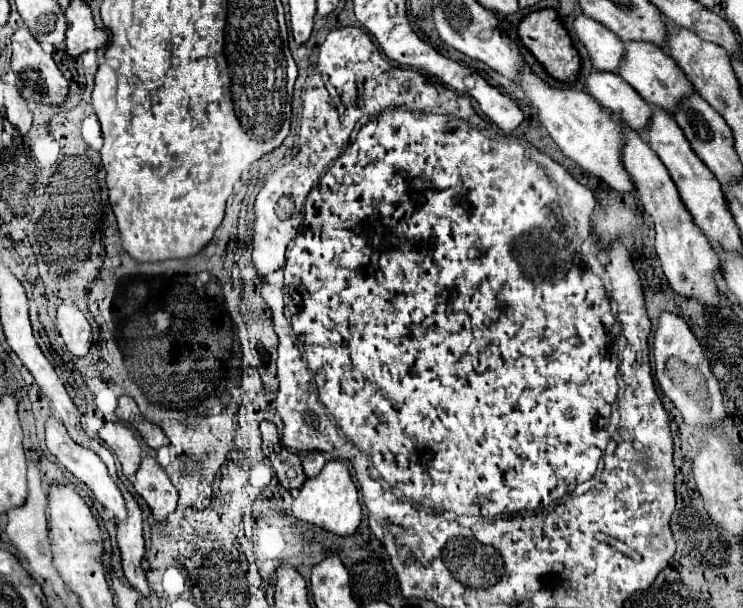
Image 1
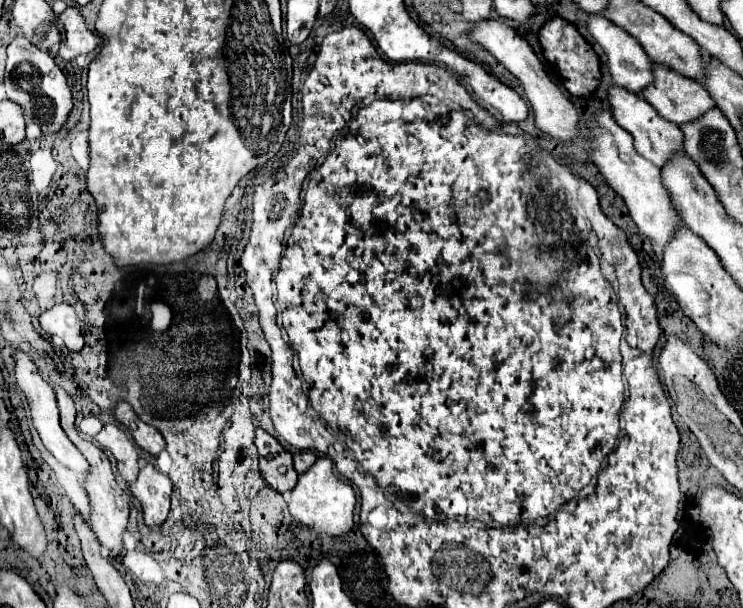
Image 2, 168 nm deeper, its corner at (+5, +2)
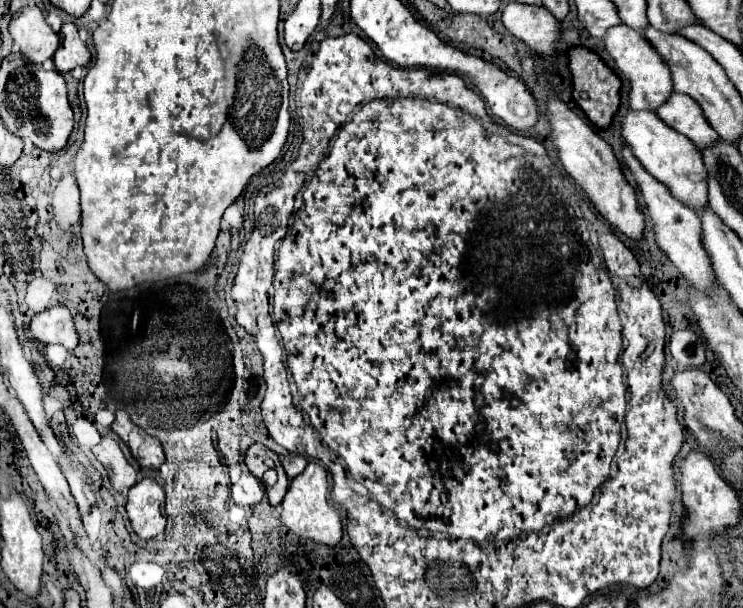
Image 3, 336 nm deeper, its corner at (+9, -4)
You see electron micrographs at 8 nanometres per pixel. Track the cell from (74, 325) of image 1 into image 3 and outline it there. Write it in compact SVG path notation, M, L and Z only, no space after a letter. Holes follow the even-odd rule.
M54 306L36 314L30 322L30 334L42 344L62 344L68 350L78 344L72 314L66 306Z

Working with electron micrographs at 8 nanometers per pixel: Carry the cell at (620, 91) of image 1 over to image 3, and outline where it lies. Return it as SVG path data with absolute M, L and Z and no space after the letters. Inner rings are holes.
M628 110L622 118L622 138L630 146L632 154L640 164L662 184L666 184L680 202L702 208L706 206L706 168L702 164L698 148L680 132L668 128L654 112L650 110Z

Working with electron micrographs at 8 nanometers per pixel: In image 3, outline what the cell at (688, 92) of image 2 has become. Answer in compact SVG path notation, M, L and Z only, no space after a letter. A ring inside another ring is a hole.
M672 92L670 98L664 104L660 104L660 108L656 108L656 114L670 128L684 134L686 138L690 138L700 148L706 148L714 140L718 140L718 134L714 132L714 128L704 118L702 108L696 104L696 100L692 100L686 94Z

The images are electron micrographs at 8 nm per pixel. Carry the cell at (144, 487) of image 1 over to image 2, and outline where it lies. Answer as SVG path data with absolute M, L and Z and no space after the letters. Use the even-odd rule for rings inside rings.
M146 464L138 480L130 484L130 492L142 506L146 526L160 526L166 522L172 492L172 482L166 474L158 472L154 464Z

